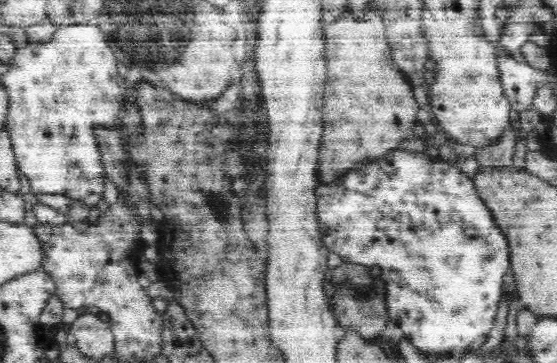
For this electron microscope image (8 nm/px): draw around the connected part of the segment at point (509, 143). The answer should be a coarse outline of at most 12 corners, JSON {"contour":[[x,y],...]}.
{"contour":[[504,132],[496,146],[476,149],[478,169],[511,168],[517,134]]}

